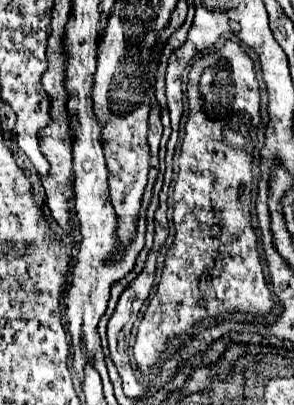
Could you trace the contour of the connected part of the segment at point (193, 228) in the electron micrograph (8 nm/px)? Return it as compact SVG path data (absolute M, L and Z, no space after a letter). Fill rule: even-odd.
M227 40L221 50L201 56L189 72L187 98L189 118L185 124L179 174L173 190L175 240L167 250L159 288L145 310L133 346L133 356L143 374L153 368L159 354L169 346L169 342L177 334L187 334L191 326L203 324L207 318L213 320L215 316L226 316L233 310L265 316L273 308L271 290L265 282L261 258L257 252L257 236L251 228L251 152L257 142L257 126L261 124L261 96L251 58L233 40Z

